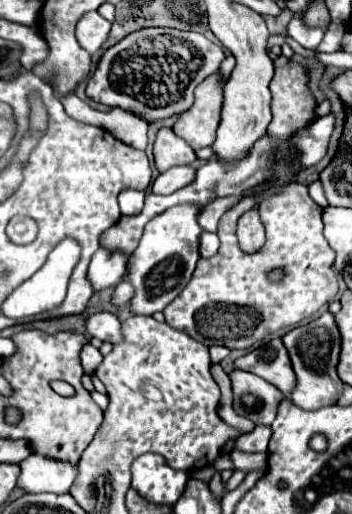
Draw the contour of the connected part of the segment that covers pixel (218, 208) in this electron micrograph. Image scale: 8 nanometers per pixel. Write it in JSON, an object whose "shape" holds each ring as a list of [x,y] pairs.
{"shape":[[[239,196],[235,198],[227,198],[227,200],[215,200],[215,202],[211,202],[209,206],[205,206],[201,212],[199,212],[199,216],[197,216],[197,222],[199,222],[199,226],[203,228],[203,230],[207,230],[207,232],[217,232],[217,222],[219,222],[219,218],[223,216],[223,212],[227,212],[235,202],[239,202]]]}

